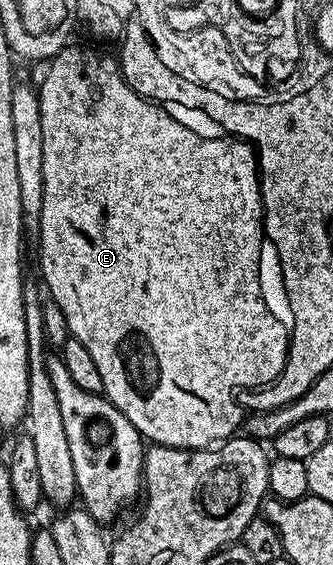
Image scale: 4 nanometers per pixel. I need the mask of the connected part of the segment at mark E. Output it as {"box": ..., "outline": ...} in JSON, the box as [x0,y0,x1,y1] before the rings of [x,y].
{"box":[39,45,289,451],"outline":[[[66,45],[58,55],[54,55],[48,64],[49,72],[45,75],[45,80],[39,83],[39,94],[41,97],[41,112],[43,113],[43,209],[41,210],[41,237],[39,246],[41,246],[41,275],[45,278],[45,283],[49,286],[48,298],[55,305],[59,305],[59,309],[63,309],[63,313],[67,317],[67,325],[72,338],[78,339],[83,345],[83,349],[87,349],[87,353],[91,353],[91,361],[95,361],[95,366],[99,368],[99,377],[103,377],[103,394],[109,402],[115,405],[115,409],[119,409],[119,413],[123,413],[123,417],[127,417],[127,421],[131,421],[131,425],[135,425],[135,429],[141,434],[142,440],[148,441],[150,444],[159,447],[178,447],[179,449],[187,449],[188,451],[200,451],[202,447],[212,447],[232,436],[236,427],[240,428],[243,423],[242,404],[239,399],[233,396],[233,387],[249,387],[245,389],[260,389],[265,387],[271,381],[275,381],[275,377],[279,377],[279,373],[283,369],[283,365],[287,361],[287,353],[289,352],[289,327],[281,319],[276,319],[269,312],[269,307],[265,304],[265,299],[261,296],[261,243],[263,244],[263,212],[261,209],[261,180],[257,167],[251,165],[233,165],[233,171],[225,171],[225,167],[221,167],[219,163],[219,155],[221,153],[221,137],[209,135],[200,135],[197,131],[192,131],[189,127],[184,127],[177,119],[172,119],[168,115],[164,106],[158,105],[148,99],[144,99],[127,85],[127,81],[121,75],[121,65],[116,58],[113,59],[109,55],[100,55],[97,51],[92,51],[89,47],[73,47],[74,45]]]}

